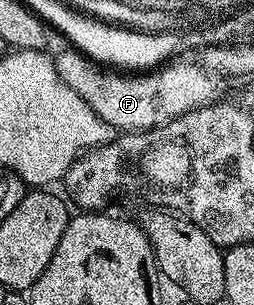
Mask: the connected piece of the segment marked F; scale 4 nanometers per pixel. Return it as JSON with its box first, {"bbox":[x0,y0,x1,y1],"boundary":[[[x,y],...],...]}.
{"bbox":[49,35,221,135],"boundary":[[[62,35],[50,38],[49,56],[59,78],[73,87],[73,91],[93,107],[96,115],[117,131],[124,129],[127,133],[140,135],[147,129],[170,126],[178,117],[179,120],[186,118],[189,111],[212,105],[221,97],[220,78],[199,63],[186,65],[183,59],[164,64],[154,71],[112,71],[86,57]]]}

